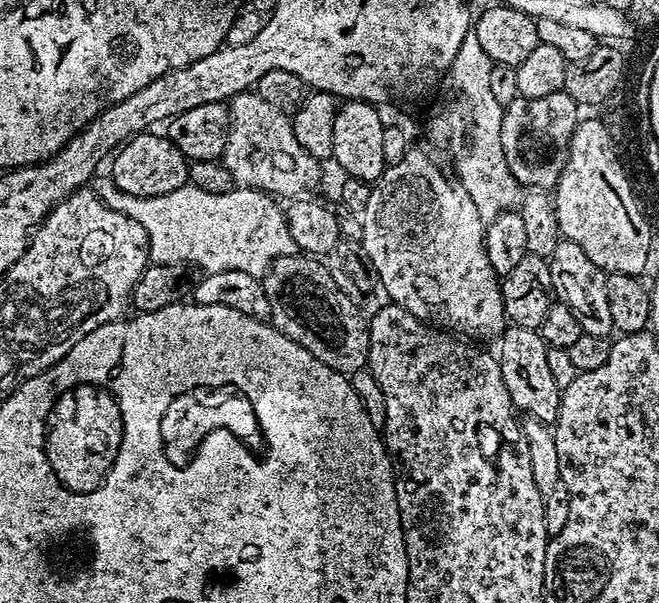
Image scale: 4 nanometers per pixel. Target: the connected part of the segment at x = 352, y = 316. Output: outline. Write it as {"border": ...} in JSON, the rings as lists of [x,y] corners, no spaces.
{"border":[[[311,255],[278,256],[272,261],[262,279],[266,290],[266,299],[270,302],[270,321],[286,338],[290,338],[302,350],[314,354],[318,362],[330,366],[330,370],[341,372],[351,377],[353,372],[362,370],[368,363],[368,330],[366,316],[357,307],[357,301],[348,296],[335,285],[331,277],[329,265],[319,264],[319,259]]]}

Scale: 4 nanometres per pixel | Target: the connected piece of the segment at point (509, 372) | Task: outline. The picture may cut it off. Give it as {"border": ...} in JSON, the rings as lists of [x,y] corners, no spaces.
{"border":[[[513,324],[505,327],[498,337],[500,352],[498,359],[502,370],[502,382],[506,382],[506,390],[512,399],[513,409],[520,408],[527,417],[540,420],[549,426],[555,425],[556,415],[560,409],[561,388],[554,377],[550,375],[550,362],[548,361],[548,345],[540,337],[535,328]]]}

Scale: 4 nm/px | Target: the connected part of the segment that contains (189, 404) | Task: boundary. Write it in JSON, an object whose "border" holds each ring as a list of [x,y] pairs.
{"border":[[[204,382],[204,392],[194,392],[194,400],[178,400],[176,404],[166,398],[158,406],[157,412],[164,412],[164,442],[168,444],[168,456],[172,456],[172,464],[184,464],[185,470],[191,467],[195,456],[199,456],[198,446],[203,446],[204,439],[219,436],[234,436],[243,441],[254,456],[263,459],[264,435],[259,428],[253,407],[246,396],[236,396],[236,392],[216,392],[212,382]]]}

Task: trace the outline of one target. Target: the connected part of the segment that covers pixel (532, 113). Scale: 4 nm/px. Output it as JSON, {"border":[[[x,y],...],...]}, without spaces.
{"border":[[[568,92],[546,94],[546,98],[526,98],[519,95],[514,102],[504,105],[502,118],[502,154],[506,154],[506,166],[510,166],[510,174],[524,188],[555,189],[560,181],[564,163],[568,157],[568,143],[572,141],[572,131],[578,123],[578,105]]]}

